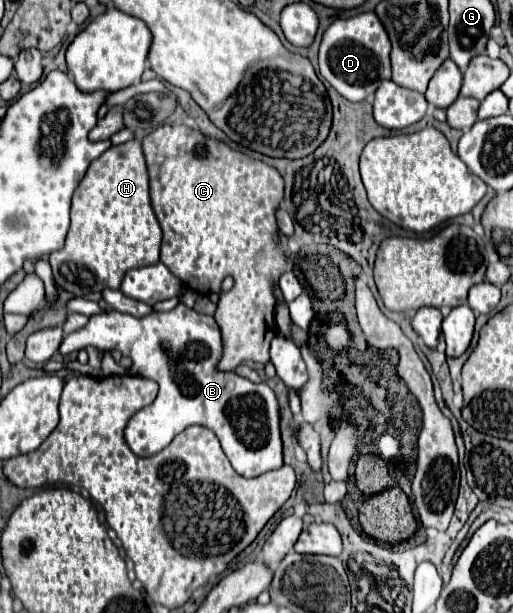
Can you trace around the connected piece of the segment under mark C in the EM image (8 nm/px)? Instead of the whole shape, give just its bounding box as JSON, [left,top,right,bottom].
[143,125,293,371]

